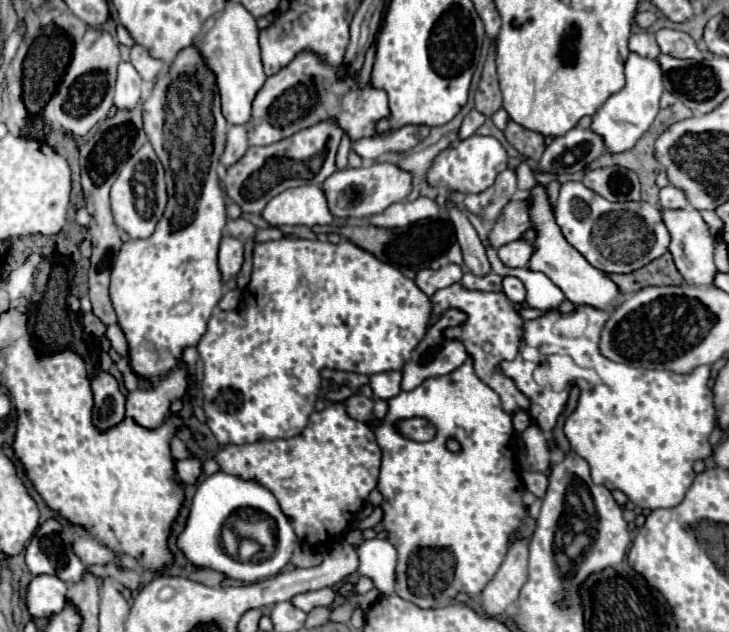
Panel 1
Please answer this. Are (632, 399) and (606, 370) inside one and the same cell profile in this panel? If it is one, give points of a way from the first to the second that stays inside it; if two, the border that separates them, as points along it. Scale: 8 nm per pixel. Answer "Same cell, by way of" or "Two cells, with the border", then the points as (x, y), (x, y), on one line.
Same cell, by way of (621, 383)

